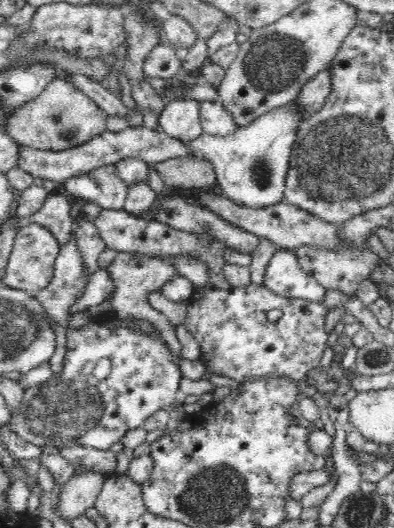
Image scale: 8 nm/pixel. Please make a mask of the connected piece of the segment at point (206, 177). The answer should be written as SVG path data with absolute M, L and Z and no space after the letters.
M197 155L177 157L154 164L167 189L205 188L216 183L216 171L212 162Z

